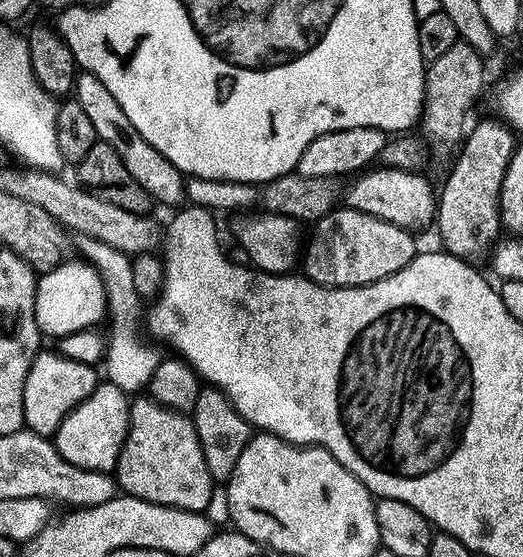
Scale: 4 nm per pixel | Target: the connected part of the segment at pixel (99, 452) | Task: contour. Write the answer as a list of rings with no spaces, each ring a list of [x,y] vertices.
[[[101,381],[94,388],[94,392],[90,392],[90,396],[86,396],[86,400],[73,408],[66,420],[62,420],[58,432],[54,435],[57,452],[78,468],[112,474],[118,464],[122,444],[126,440],[129,405],[130,398],[127,393],[110,382]]]

